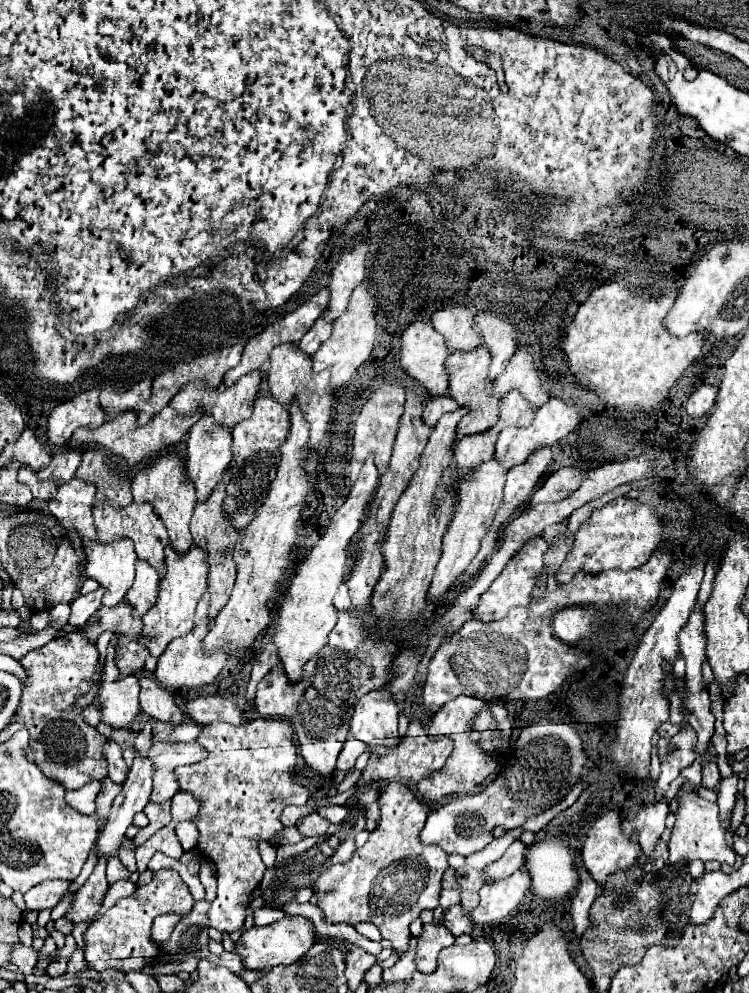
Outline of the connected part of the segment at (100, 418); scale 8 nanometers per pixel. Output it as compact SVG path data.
M98 388L88 390L50 412L46 426L46 438L50 446L64 446L72 432L80 426L98 428L104 422L104 412L98 408L98 392Z

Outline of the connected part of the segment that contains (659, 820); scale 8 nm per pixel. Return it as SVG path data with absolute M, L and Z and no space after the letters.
M664 800L656 802L656 804L644 804L640 806L640 810L632 816L632 820L624 822L622 828L624 828L624 834L630 836L630 834L636 834L638 836L638 844L644 852L646 858L652 856L654 852L654 846L660 838L660 834L664 832L664 820L668 816L668 804Z

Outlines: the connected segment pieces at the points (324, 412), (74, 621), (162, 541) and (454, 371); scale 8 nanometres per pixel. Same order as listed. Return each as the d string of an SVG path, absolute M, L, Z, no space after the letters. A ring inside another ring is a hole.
M280 344L270 354L270 368L268 368L266 376L268 376L268 386L270 386L274 400L278 400L282 406L290 406L292 402L298 402L306 422L310 424L310 438L308 438L306 450L308 452L316 450L324 432L326 432L326 424L328 424L330 408L332 408L330 372L320 372L318 376L310 374L310 356L298 352L298 346Z
M102 588L86 594L86 596L78 596L76 600L72 600L72 612L68 618L70 626L84 626L88 622L88 618L98 610L102 600Z
M98 504L94 508L94 526L100 544L130 538L134 542L134 552L138 560L148 562L152 568L160 572L160 576L164 576L162 564L164 564L164 548L168 546L168 536L166 526L154 516L154 512L150 512L150 504L132 504L130 508L102 508L102 504Z
M478 346L470 352L454 352L446 358L446 370L448 370L448 394L458 402L458 406L468 408L468 414L458 422L458 430L456 430L456 440L462 440L464 436L470 434L480 434L486 432L490 428L494 428L496 420L498 420L498 402L500 398L490 394L486 396L484 388L486 388L486 372L490 366L490 354L486 352L486 348Z

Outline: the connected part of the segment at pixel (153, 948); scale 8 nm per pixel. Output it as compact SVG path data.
M160 868L158 872L154 872L148 884L136 886L132 896L118 900L100 920L90 924L90 928L84 934L84 942L86 942L84 956L88 966L98 972L106 968L116 968L122 972L144 968L146 960L158 956L158 948L160 948L150 940L152 920L164 912L176 912L186 916L186 912L190 912L192 906L194 900L188 892L188 886L178 876L178 872L172 868Z

